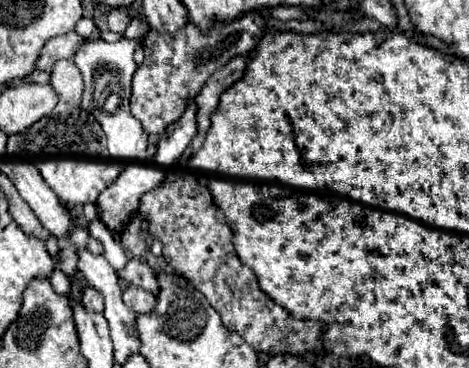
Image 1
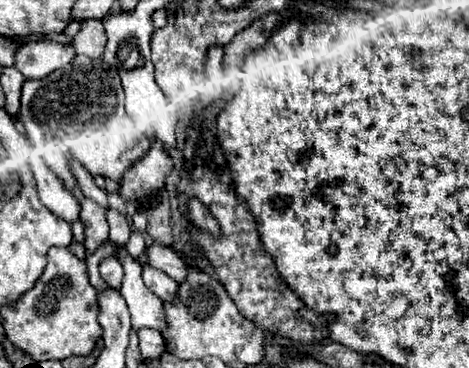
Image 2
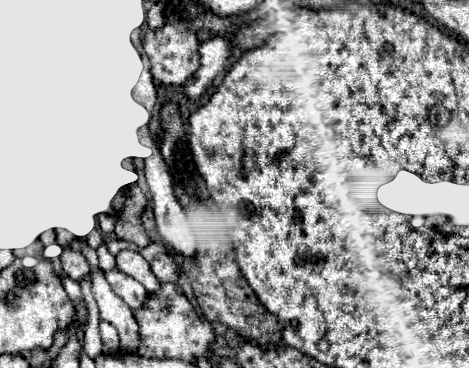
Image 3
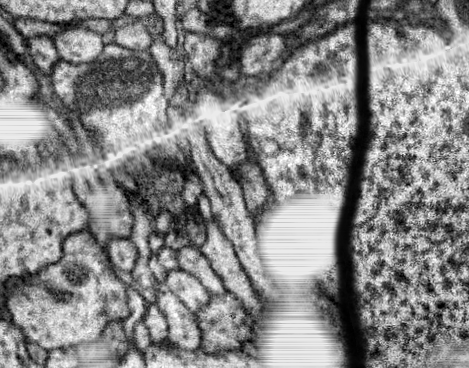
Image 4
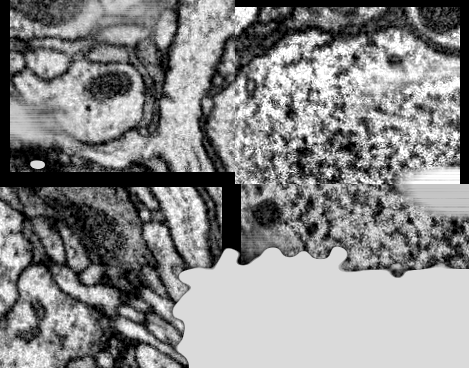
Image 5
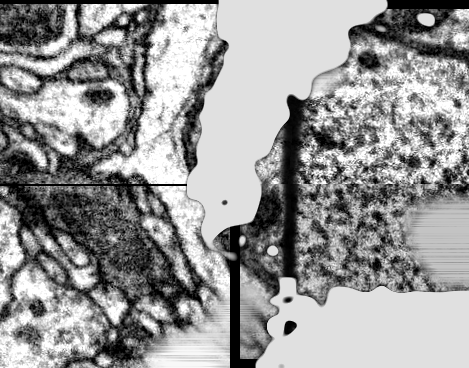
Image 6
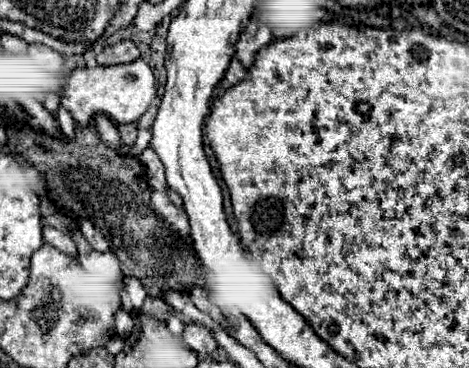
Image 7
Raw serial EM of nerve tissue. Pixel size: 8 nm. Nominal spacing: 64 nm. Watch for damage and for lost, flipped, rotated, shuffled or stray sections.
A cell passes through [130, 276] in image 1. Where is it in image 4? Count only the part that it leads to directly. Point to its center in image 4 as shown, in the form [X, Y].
[191, 260]

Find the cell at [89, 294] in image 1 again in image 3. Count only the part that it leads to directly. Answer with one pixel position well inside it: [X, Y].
[76, 267]

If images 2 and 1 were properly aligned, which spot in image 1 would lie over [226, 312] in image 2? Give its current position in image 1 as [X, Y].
[210, 327]

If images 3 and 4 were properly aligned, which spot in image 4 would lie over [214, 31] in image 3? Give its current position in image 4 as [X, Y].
[258, 30]

